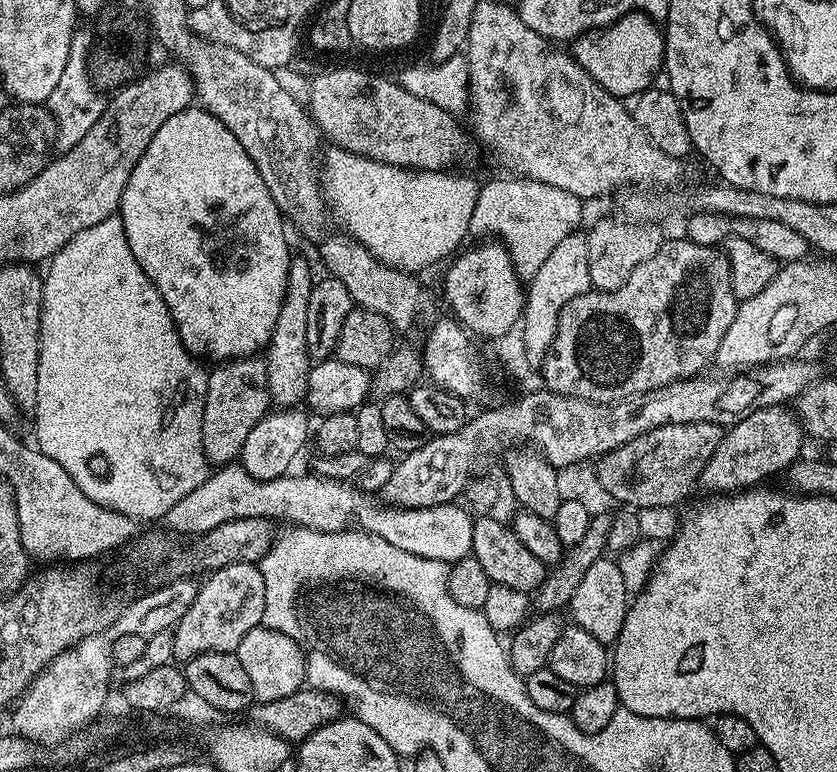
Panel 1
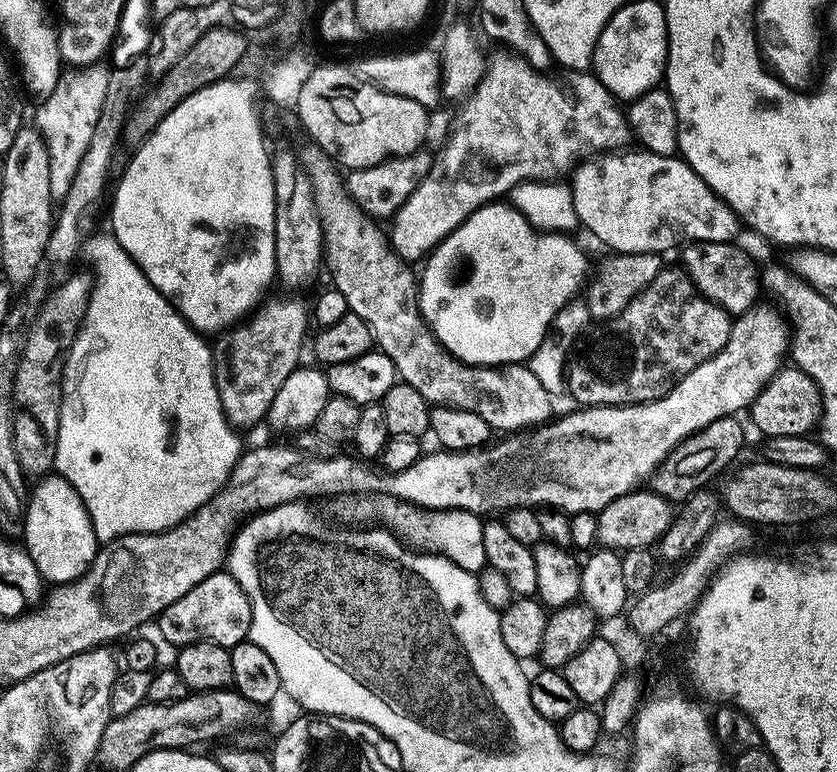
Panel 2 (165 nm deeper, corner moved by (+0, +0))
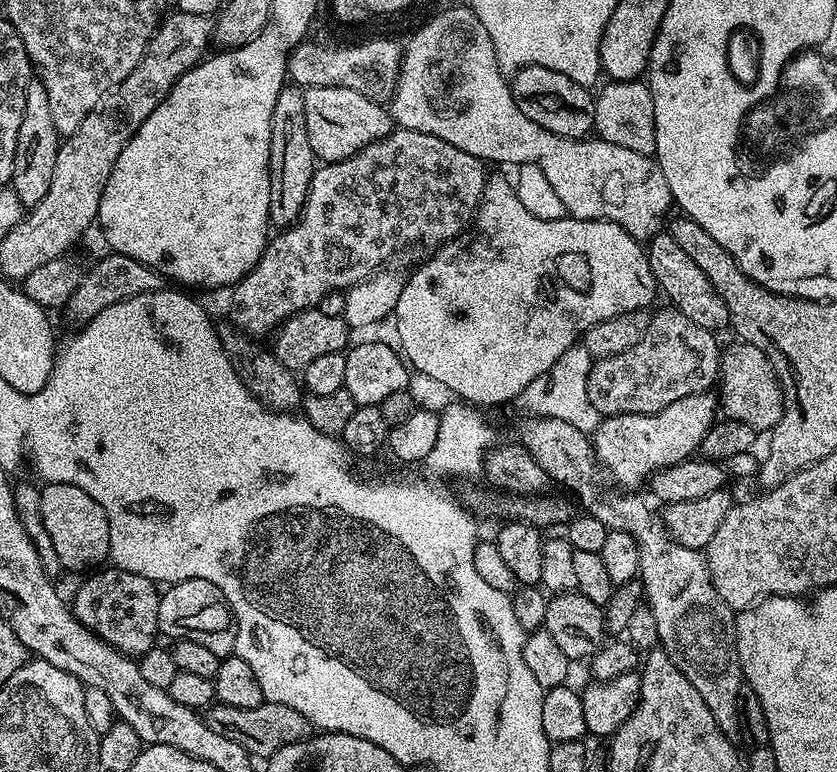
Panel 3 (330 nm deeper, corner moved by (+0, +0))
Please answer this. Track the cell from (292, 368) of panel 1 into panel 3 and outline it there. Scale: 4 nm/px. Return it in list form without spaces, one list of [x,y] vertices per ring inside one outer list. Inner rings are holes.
[[[285,86],[274,102],[272,137],[270,138],[270,214],[269,221],[277,229],[289,228],[302,214],[312,175],[318,167],[314,150],[310,146],[310,134],[306,134],[305,89]]]

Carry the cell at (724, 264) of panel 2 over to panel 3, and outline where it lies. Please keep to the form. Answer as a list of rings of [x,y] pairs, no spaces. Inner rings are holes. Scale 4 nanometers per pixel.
[[[661,230],[647,241],[646,251],[659,291],[668,295],[667,303],[671,307],[686,314],[690,322],[695,322],[713,334],[719,333],[719,328],[729,327],[726,304],[722,302],[714,286],[710,286],[710,278],[702,274],[702,269],[690,259],[690,254],[684,253],[682,246],[678,246],[678,242],[674,242],[674,238],[667,231]]]

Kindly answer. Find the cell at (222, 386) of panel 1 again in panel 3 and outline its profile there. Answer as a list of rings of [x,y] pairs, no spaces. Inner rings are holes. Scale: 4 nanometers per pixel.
[[[401,127],[350,158],[321,163],[312,175],[302,214],[289,228],[277,231],[269,239],[254,270],[231,289],[231,323],[253,338],[264,338],[297,312],[315,309],[326,294],[350,289],[373,272],[381,271],[399,248],[420,240],[422,247],[435,250],[455,240],[476,214],[486,179],[484,168],[485,161],[458,150],[458,146],[450,146],[450,142],[442,142],[442,138],[434,138],[434,134]]]

